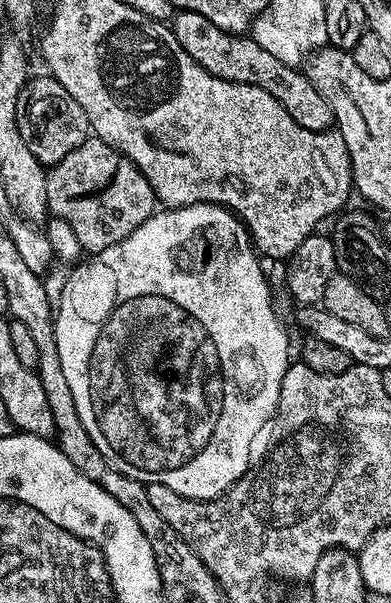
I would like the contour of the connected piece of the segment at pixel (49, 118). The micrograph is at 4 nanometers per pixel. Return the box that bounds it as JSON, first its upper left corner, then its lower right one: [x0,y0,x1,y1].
[18,74,90,166]

